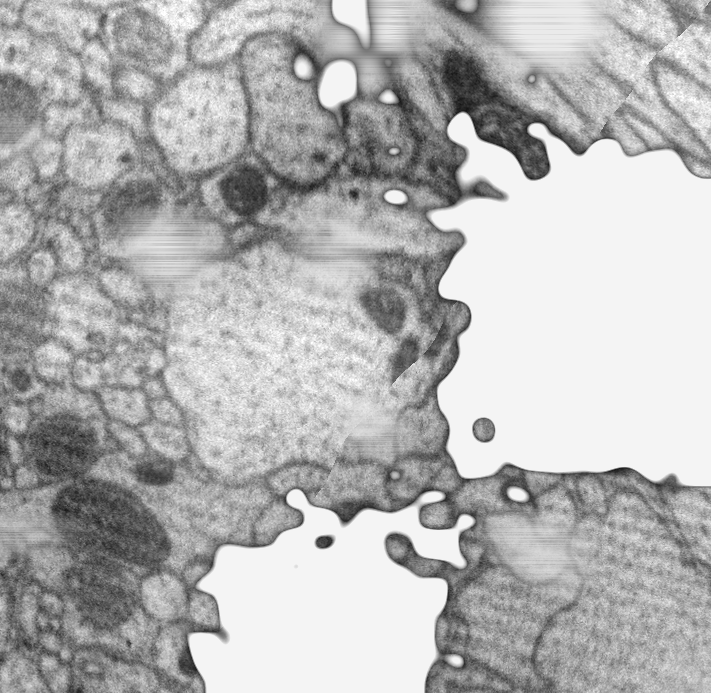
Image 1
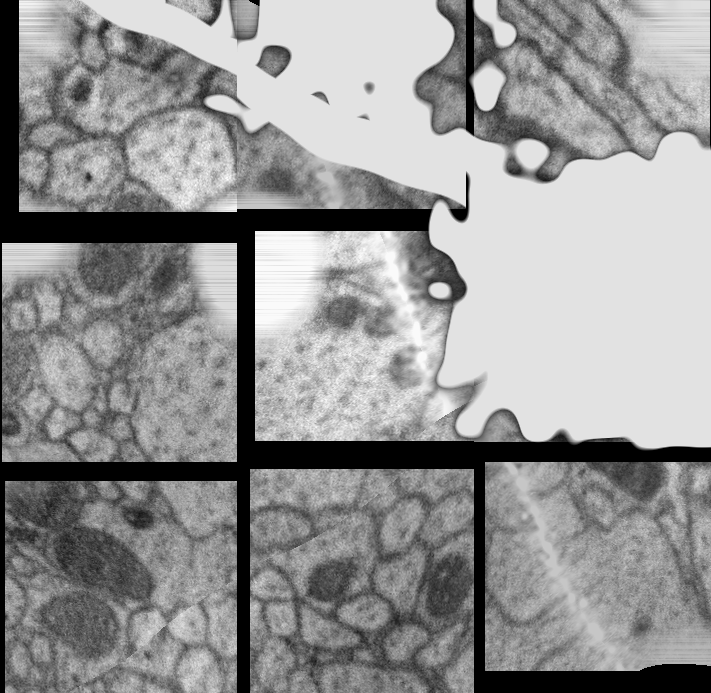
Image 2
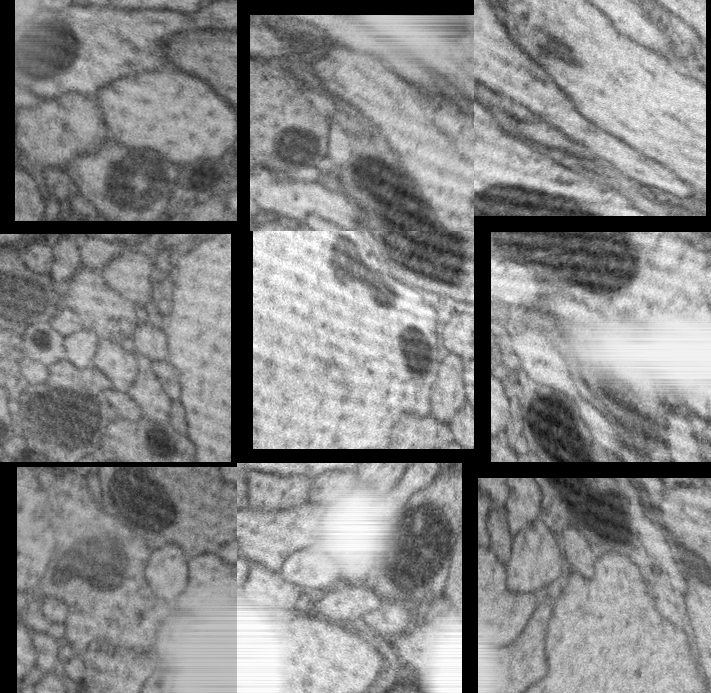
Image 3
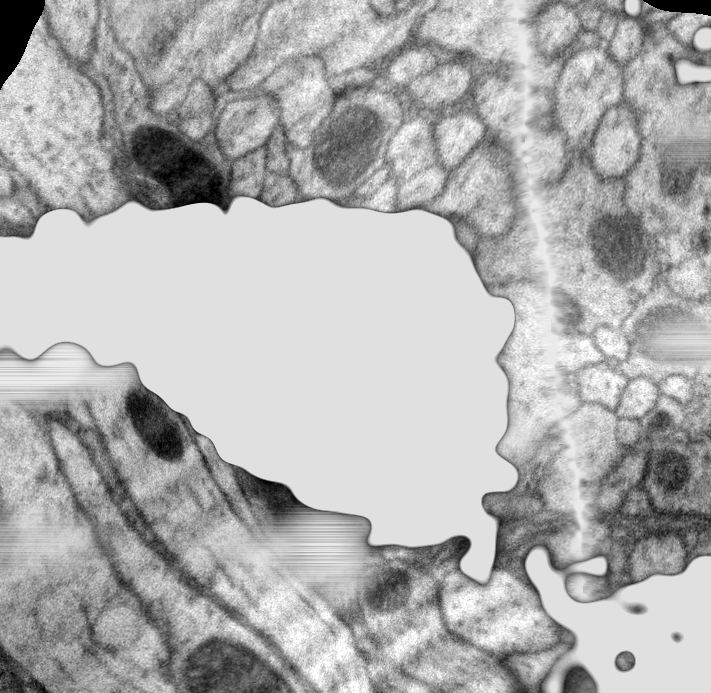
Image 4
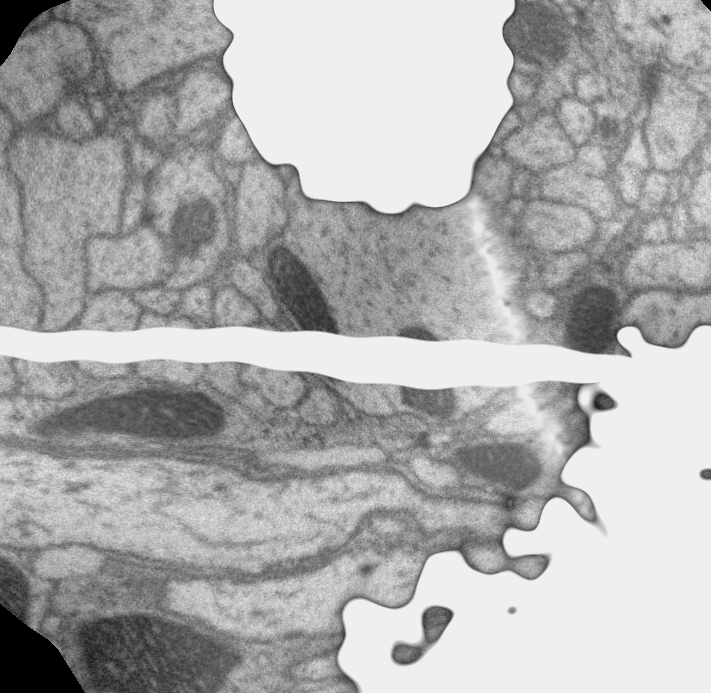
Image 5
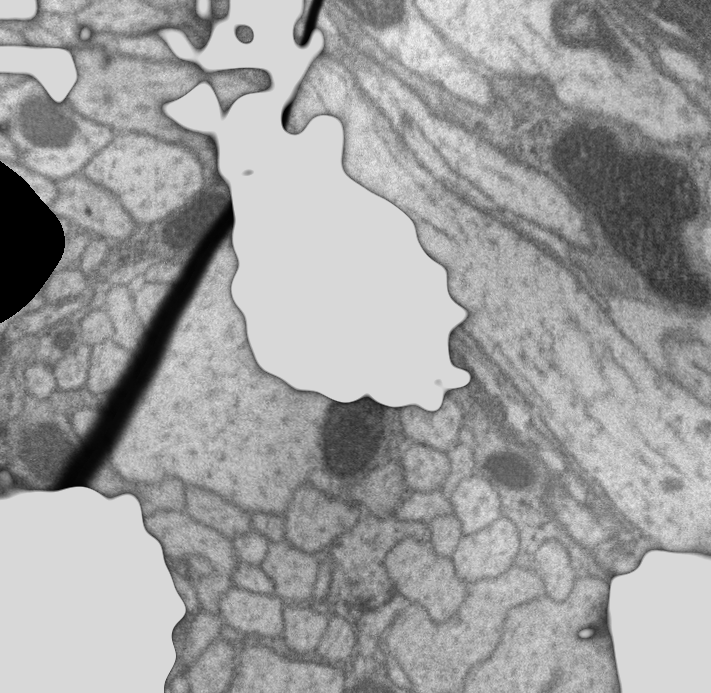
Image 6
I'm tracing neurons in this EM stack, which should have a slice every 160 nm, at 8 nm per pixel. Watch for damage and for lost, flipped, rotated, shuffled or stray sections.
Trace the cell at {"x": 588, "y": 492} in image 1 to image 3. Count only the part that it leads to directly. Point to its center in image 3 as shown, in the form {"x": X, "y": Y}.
{"x": 577, "y": 548}

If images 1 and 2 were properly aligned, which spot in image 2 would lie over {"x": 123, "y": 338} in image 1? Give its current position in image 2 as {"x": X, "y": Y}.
{"x": 109, "y": 388}

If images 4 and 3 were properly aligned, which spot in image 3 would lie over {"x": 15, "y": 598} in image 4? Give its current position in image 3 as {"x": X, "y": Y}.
{"x": 614, "y": 58}

